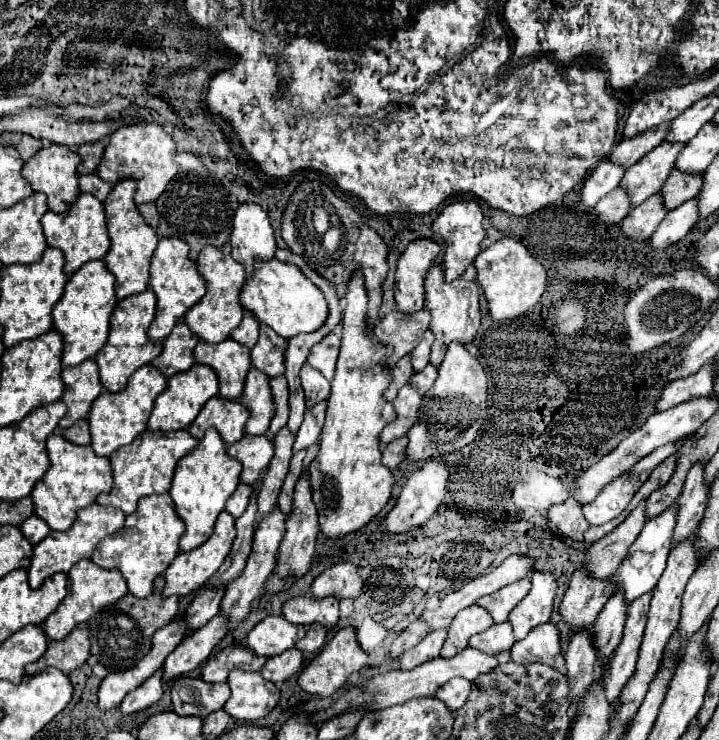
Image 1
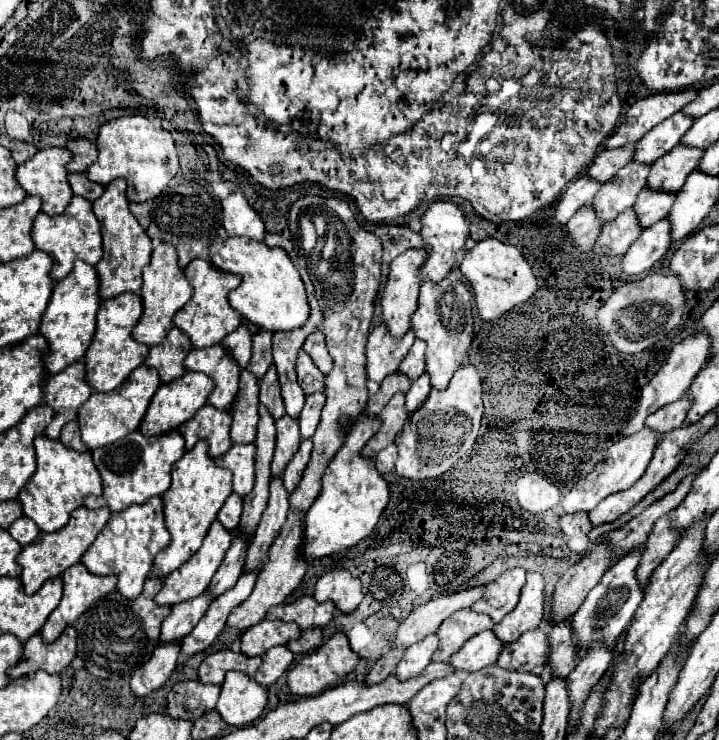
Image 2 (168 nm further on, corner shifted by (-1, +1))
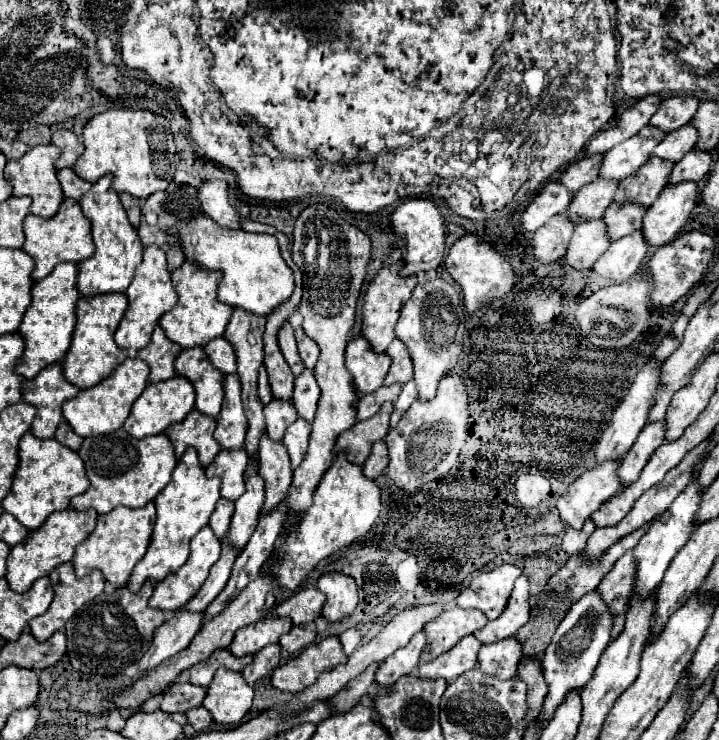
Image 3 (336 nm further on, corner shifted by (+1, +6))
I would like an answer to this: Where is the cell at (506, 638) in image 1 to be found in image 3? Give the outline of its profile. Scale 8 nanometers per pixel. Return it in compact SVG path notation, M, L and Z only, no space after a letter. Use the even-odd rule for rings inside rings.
M466 636L464 640L460 640L460 644L456 644L456 648L452 648L452 652L446 652L428 664L420 664L416 668L416 676L444 678L446 682L452 682L466 670L472 670L478 666L476 656L480 646L482 644L474 636Z

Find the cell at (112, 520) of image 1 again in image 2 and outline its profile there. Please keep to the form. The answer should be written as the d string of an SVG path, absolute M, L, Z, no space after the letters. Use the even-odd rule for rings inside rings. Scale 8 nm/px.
M80 507L72 513L70 521L66 527L62 527L60 531L54 531L54 533L40 533L36 537L36 541L32 541L30 545L26 545L18 557L18 563L22 565L22 575L20 575L20 581L24 585L24 591L28 595L36 593L42 583L46 579L52 579L52 577L58 577L62 575L70 565L78 563L82 559L82 555L86 553L86 549L94 543L96 535L104 529L104 525L108 523L112 511L102 507L102 509L88 509L88 507Z

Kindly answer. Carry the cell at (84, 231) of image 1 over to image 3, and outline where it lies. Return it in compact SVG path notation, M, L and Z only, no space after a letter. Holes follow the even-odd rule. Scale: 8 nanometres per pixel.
M66 198L60 206L60 210L56 212L54 218L42 220L36 218L32 214L28 214L24 218L24 246L22 250L34 260L36 268L32 272L32 280L42 280L44 276L48 276L52 272L52 268L58 262L82 262L84 258L90 258L94 254L94 242L92 242L92 234L90 234L90 224L88 220L82 216L82 210L78 206L76 200Z

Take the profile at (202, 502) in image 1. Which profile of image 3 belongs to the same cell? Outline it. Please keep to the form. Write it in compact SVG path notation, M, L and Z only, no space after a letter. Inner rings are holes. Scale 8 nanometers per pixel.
M188 448L184 456L178 460L170 484L156 496L156 522L154 532L150 538L150 546L144 554L144 558L134 566L132 576L126 584L126 588L136 594L146 580L160 582L168 574L176 572L190 554L190 538L208 524L210 514L214 512L214 506L220 498L220 480L218 478L206 478L204 468L198 462L198 454L194 448Z

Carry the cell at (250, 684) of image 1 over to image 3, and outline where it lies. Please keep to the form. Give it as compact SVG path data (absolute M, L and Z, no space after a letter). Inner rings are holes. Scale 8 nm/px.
M218 668L208 686L204 708L210 710L218 724L238 724L252 706L254 690L246 684L240 672Z

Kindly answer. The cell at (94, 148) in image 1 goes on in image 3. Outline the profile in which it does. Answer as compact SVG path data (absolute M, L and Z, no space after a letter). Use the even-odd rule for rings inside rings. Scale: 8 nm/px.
M56 130L52 134L52 144L62 150L62 154L60 154L58 162L56 162L58 170L66 168L66 166L72 166L78 160L78 156L84 152L84 144L70 130Z

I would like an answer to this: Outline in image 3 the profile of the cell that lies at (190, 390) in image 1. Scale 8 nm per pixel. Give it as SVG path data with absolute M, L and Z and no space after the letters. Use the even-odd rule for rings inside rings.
M174 376L174 378L164 380L164 382L148 384L144 388L144 392L138 396L138 400L134 402L130 416L122 428L134 438L146 438L146 436L164 432L174 422L184 420L184 416L192 410L194 410L194 388L192 388L192 384L188 380L184 380L182 376Z

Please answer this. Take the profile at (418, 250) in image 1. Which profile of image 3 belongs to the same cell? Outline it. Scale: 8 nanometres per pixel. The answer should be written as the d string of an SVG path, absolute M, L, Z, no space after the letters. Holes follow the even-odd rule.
M402 262L392 264L392 266L384 266L368 284L366 294L364 294L364 302L362 302L362 336L368 340L368 344L372 346L374 352L384 352L390 342L396 338L394 336L394 324L400 316L400 308L404 306L404 302L408 300L408 296L412 296L412 290L416 288L416 276L408 276L402 278L398 272L402 268Z

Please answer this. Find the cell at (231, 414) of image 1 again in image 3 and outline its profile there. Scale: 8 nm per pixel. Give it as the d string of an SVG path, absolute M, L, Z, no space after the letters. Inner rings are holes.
M190 412L182 422L170 424L164 434L170 438L174 446L174 456L180 458L186 448L196 448L198 460L202 468L206 468L214 456L220 452L220 444L214 440L216 420L210 416L202 416L200 412Z

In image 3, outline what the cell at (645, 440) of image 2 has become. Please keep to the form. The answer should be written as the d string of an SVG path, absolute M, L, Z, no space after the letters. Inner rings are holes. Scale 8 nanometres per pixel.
M604 462L586 474L582 474L576 482L568 486L568 490L558 498L560 520L580 530L584 522L610 498L620 490L620 482L616 476L616 468L620 462Z

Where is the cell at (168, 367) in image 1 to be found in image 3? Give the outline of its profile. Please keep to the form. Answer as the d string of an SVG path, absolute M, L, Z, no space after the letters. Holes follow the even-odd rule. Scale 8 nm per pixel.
M156 326L154 332L152 332L150 344L136 354L140 360L144 360L150 366L148 382L162 382L162 380L176 376L174 360L180 354L180 350L182 348L178 344L172 344L166 338L164 330L160 326Z

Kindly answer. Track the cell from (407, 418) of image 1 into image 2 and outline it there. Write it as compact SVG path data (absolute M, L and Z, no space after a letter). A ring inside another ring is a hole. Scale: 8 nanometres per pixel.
M396 393L388 405L382 409L380 419L382 419L382 427L378 429L378 433L368 441L368 445L362 449L364 457L376 457L376 453L380 449L384 449L386 445L394 443L394 437L398 435L398 431L402 429L402 425L408 421L408 413L404 407L404 393Z

